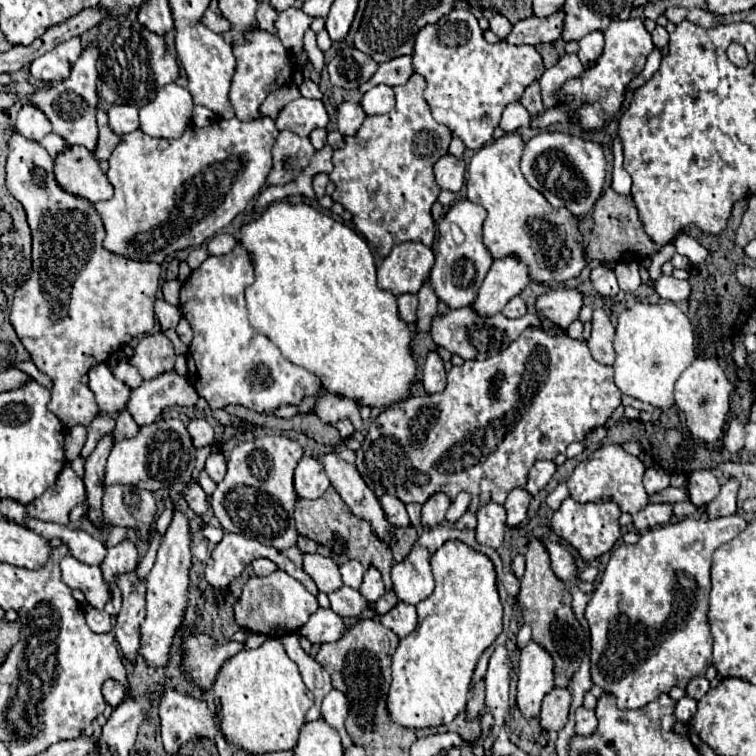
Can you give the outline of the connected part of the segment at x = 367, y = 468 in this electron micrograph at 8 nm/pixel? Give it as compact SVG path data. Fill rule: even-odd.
M526 328L518 340L514 340L504 352L498 352L486 360L466 360L462 366L452 366L452 370L448 372L448 386L442 394L426 394L426 396L410 396L402 402L396 402L394 406L386 408L370 426L360 450L356 452L356 468L360 472L360 476L364 478L364 482L368 484L368 488L380 498L384 492L386 494L394 494L396 498L400 498L404 504L410 504L410 502L418 502L418 504L424 504L430 496L434 496L434 492L446 492L446 496L450 500L454 500L454 496L458 496L458 492L470 492L472 500L470 500L470 508L468 512L476 514L478 508L482 508L482 504L488 504L488 502L494 502L494 504L504 504L506 496L510 490L514 488L520 488L526 484L526 476L528 476L528 470L532 468L532 464L536 460L554 460L558 454L566 454L566 448L570 442L580 442L590 430L598 428L598 426L604 426L604 422L612 416L612 412L620 406L620 396L622 392L618 392L618 386L614 384L614 368L612 366L604 366L600 362L596 362L586 346L586 342L580 342L580 340L574 340L570 336L562 336L562 338L552 338L548 336L544 330L540 328ZM488 428L494 428L494 436L498 440L498 446L494 450L488 452L488 456L480 458L478 452L472 452L472 454L466 454L462 448L468 444L468 442L478 442L482 440L482 432L488 430Z

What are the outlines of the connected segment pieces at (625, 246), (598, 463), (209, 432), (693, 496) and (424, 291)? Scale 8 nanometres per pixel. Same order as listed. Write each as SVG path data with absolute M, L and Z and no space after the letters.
M612 188L604 190L602 198L594 206L594 228L590 232L586 254L600 262L632 262L646 258L654 250L658 250L658 246L642 230L634 200L630 196L620 196Z
M610 444L598 448L590 458L580 462L574 472L568 478L570 496L576 502L602 502L602 500L614 500L622 512L636 514L648 504L648 494L642 486L642 476L646 472L644 462L638 456L628 454L622 446Z
M192 418L188 424L188 432L190 432L196 448L204 448L208 444L214 444L214 428L204 418Z
M696 470L688 478L688 494L690 502L694 506L706 506L710 500L714 500L720 492L718 478L712 474L712 470Z
M426 280L422 284L422 288L418 290L418 300L420 300L420 306L418 306L418 330L430 330L430 320L432 320L432 316L436 312L436 304L438 304L434 288L430 288L430 280Z

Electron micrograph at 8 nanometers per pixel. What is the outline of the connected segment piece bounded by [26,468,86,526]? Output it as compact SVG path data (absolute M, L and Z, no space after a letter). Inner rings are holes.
M64 468L58 474L54 486L50 486L40 498L26 504L26 512L30 518L38 518L42 522L56 522L60 526L68 526L70 510L84 500L84 482L74 474L72 468Z

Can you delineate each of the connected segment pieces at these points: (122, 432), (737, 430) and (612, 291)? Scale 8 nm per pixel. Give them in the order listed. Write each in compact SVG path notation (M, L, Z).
M122 410L116 418L116 430L114 430L114 440L124 440L124 438L132 438L140 432L140 426L132 420L132 416L128 414L128 410Z
M732 418L724 436L724 448L728 452L740 452L744 448L744 424L738 418Z
M598 266L590 272L590 282L596 288L596 292L602 296L616 296L620 290L614 272L610 268L604 268L604 266Z

